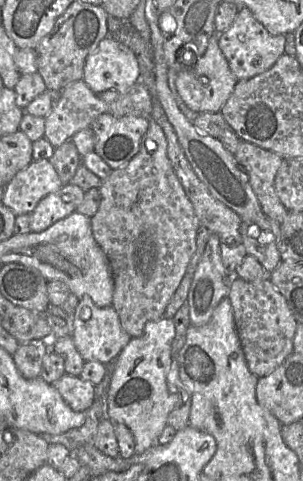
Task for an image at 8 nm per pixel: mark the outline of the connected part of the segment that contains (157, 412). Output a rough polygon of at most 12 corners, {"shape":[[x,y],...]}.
{"shape":[[173,319],[148,321],[114,360],[106,416],[134,455],[167,425]]}

